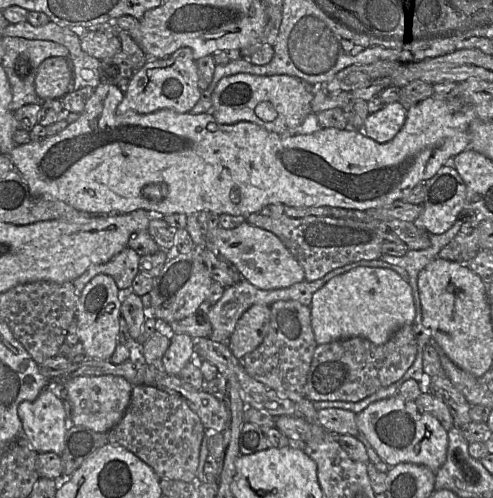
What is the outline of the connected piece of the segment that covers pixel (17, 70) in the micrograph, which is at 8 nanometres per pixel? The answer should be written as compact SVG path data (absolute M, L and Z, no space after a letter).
M3 37L3 68L12 89L11 111L26 104L42 104L35 89L38 67L47 58L69 58L68 49L56 42Z

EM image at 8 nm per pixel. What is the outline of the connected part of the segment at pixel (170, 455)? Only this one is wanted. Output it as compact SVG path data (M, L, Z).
M135 385L123 417L107 436L109 443L125 447L147 463L160 478L190 482L197 474L204 433L199 417L181 398L156 386Z

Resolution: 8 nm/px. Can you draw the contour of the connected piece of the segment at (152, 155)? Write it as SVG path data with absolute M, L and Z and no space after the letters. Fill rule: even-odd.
M101 82L94 88L93 95L87 102L80 117L75 122L70 123L59 134L45 137L37 142L31 141L28 144L14 146L9 153L9 157L33 194L65 202L80 211L94 215L128 214L138 209L143 209L145 211L158 211L161 214L181 213L192 215L201 211L209 211L218 215L247 216L251 213L259 213L263 207L270 204L282 204L293 207L330 206L366 211L383 207L402 199L420 181L431 179L444 165L453 167L452 158L470 148L469 125L475 117L475 107L468 107L463 104L461 99L445 100L429 97L407 109L405 123L391 141L378 143L367 137L362 129L349 127L345 129L322 128L312 134L297 134L296 130L289 133L275 133L257 124L245 121L234 124L219 124L210 112L191 114L190 112L177 113L173 110L162 109L149 114L138 114L135 111L128 111L123 115L118 115L117 107L123 100L124 94L117 85ZM152 183L161 183L167 187L167 195L161 201L152 201L143 195L144 187Z

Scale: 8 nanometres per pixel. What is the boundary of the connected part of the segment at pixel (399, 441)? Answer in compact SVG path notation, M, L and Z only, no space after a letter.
M393 397L371 403L356 414L356 424L379 457L390 467L402 462L424 465L436 472L445 462L448 431L437 418L423 411L415 400Z

